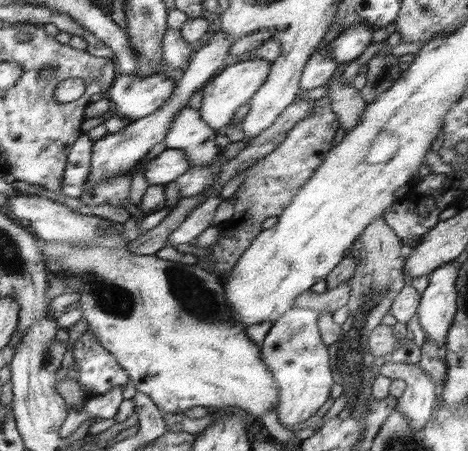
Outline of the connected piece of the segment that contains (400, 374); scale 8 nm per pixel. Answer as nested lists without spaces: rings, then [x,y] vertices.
[[[385,362],[381,365],[379,373],[389,379],[403,379],[407,384],[405,392],[397,401],[396,408],[409,419],[413,429],[425,427],[431,419],[437,403],[439,388],[432,377],[424,372],[418,363]]]

